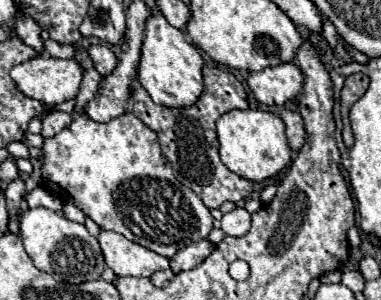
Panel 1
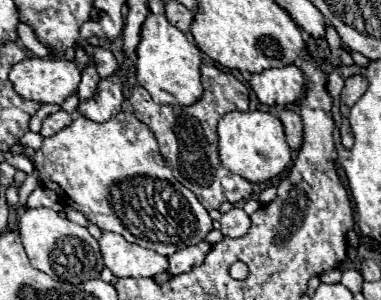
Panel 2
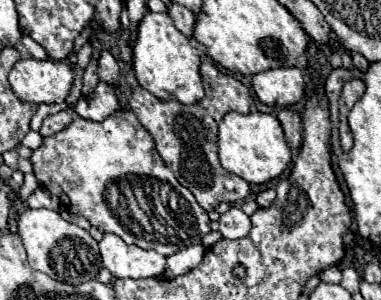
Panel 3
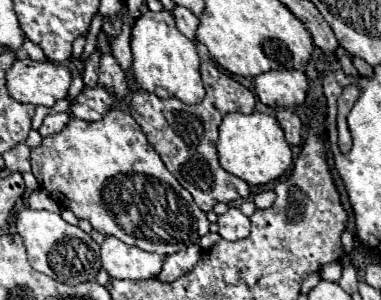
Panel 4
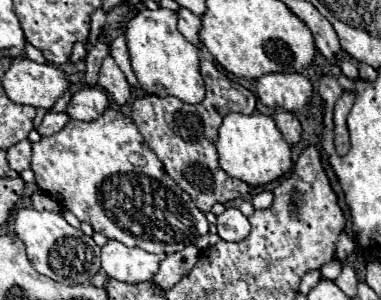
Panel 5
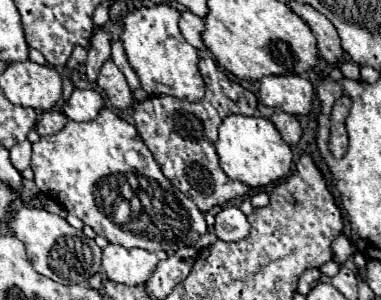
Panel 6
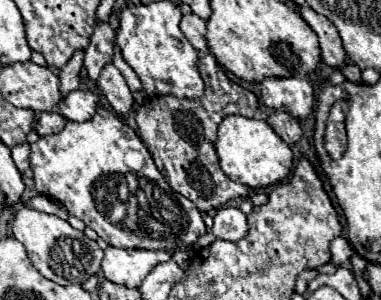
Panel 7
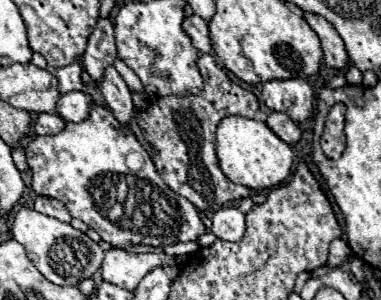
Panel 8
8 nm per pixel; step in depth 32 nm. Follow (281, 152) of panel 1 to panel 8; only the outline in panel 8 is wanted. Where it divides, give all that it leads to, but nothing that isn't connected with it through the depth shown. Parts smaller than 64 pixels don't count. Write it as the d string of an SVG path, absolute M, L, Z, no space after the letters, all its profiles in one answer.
M226 116L216 130L216 154L222 172L236 184L248 186L252 190L266 190L284 182L292 170L294 152L280 140L266 122L250 120L244 116Z

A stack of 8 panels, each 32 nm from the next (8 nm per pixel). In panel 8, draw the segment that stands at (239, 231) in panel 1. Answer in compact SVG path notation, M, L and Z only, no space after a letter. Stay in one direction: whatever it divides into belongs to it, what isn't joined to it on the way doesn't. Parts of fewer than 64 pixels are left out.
M220 208L212 216L212 234L220 240L228 242L240 242L246 232L244 214L238 208Z

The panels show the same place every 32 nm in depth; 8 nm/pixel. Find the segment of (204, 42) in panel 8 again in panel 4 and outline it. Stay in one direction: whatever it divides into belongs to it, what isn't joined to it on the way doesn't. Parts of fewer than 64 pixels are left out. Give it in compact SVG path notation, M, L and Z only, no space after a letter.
M174 6L172 16L176 20L176 28L190 40L196 38L196 26L198 26L198 18L184 6Z

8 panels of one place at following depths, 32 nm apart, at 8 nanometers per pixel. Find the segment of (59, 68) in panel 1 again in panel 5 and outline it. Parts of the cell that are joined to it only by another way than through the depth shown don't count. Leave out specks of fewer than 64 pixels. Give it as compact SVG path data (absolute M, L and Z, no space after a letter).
M28 58L14 60L2 76L8 98L16 104L30 104L34 108L52 108L70 86L66 72L54 64L36 64Z

